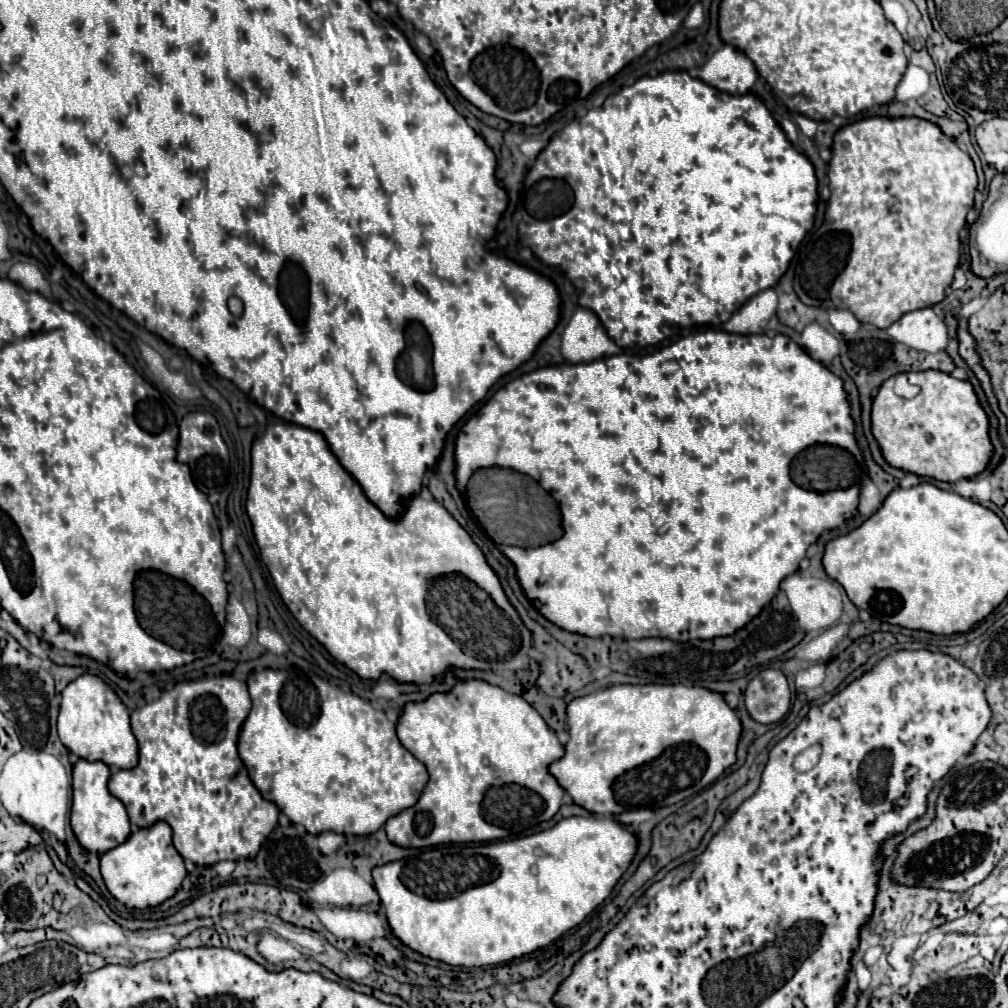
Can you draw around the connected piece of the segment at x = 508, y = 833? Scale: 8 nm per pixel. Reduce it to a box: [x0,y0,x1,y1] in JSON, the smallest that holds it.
[386,679,566,849]

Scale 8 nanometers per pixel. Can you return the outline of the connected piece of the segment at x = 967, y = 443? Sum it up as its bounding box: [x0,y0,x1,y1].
[872,371,994,483]

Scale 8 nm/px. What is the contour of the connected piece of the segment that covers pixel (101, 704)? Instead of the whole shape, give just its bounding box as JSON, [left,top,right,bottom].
[58,673,138,769]

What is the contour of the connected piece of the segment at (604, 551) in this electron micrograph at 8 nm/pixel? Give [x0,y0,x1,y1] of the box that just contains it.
[456,329,866,641]

